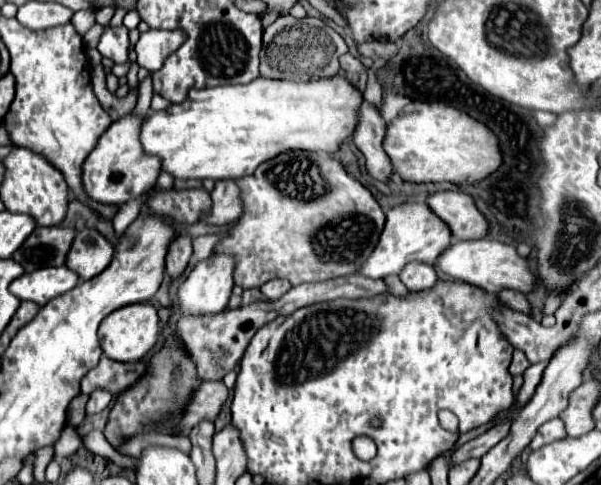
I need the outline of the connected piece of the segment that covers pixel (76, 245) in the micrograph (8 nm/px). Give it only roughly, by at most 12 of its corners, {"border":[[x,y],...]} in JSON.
{"border":[[96,229],[76,233],[66,267],[92,279],[112,261],[114,247]]}

